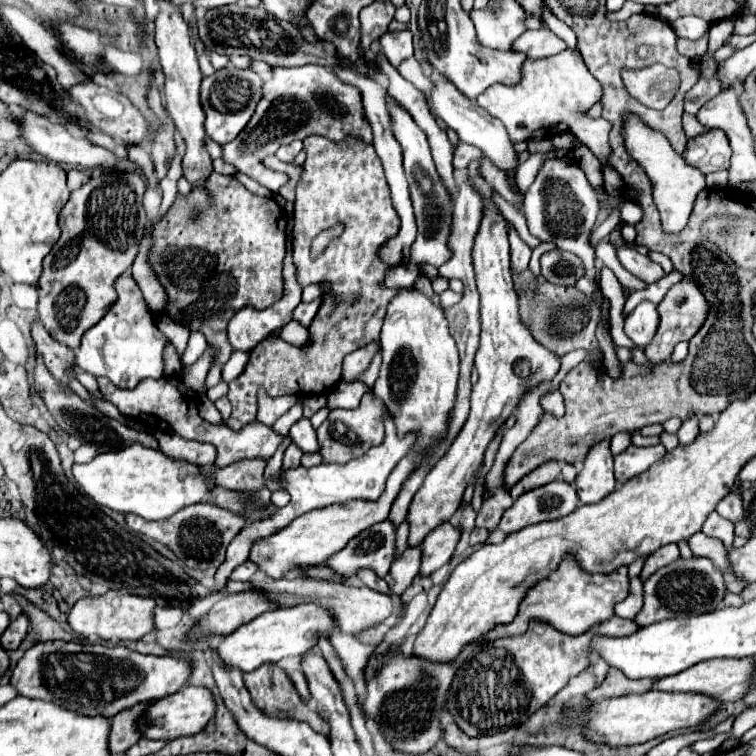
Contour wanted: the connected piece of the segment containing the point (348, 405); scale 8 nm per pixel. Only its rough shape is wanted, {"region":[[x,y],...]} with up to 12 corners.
{"region":[[340,381],[328,393],[332,409],[354,409],[368,387]]}

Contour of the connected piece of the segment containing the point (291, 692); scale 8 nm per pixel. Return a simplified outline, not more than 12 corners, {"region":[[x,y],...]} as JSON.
{"region":[[276,663],[244,673],[264,713],[308,721],[326,735],[314,707],[302,701]]}

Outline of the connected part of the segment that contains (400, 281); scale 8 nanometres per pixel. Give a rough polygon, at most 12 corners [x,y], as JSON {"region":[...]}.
{"region":[[418,265],[392,267],[386,287],[410,287],[418,279]]}

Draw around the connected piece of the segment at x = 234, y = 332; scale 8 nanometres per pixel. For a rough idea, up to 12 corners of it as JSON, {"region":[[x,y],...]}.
{"region":[[292,245],[282,275],[285,294],[262,311],[242,307],[228,323],[234,349],[250,351],[270,331],[292,321],[302,287]]}

